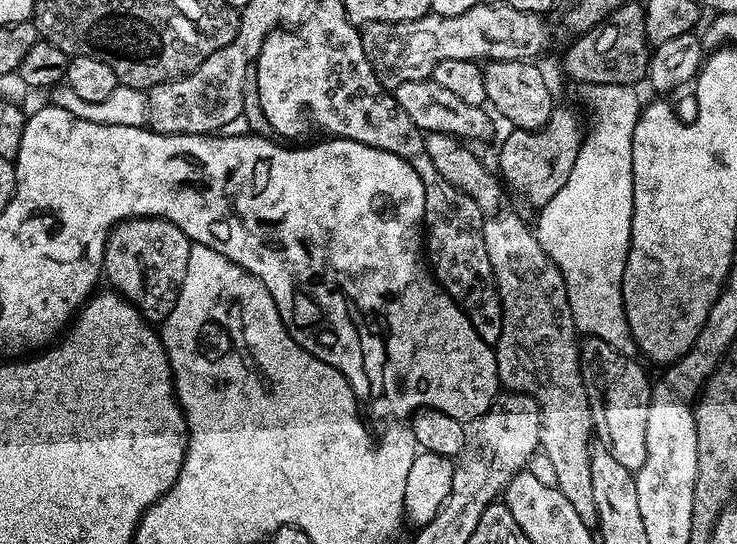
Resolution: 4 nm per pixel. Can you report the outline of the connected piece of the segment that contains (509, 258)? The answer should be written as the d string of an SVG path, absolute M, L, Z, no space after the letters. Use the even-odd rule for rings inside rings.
M500 212L489 215L484 221L484 245L486 246L486 254L490 258L490 266L492 272L496 276L496 289L500 295L500 305L504 313L502 314L502 334L498 338L498 342L494 345L494 355L496 358L496 374L499 383L505 389L514 392L523 392L525 396L529 396L534 400L540 411L540 448L546 454L546 458L550 458L551 464L554 466L554 474L556 475L555 487L559 488L562 494L566 494L566 498L570 498L570 506L574 506L574 510L578 510L581 518L592 526L596 524L596 507L594 506L594 494L590 490L590 441L593 439L593 426L591 418L591 406L588 404L587 390L584 388L584 378L580 366L580 353L578 351L578 329L572 320L572 311L570 310L570 302L566 294L566 282L562 278L562 274L558 270L558 266L548 257L546 250L542 250L542 246L536 241L535 231L531 227L524 225L524 220L520 216L515 216L512 212Z

